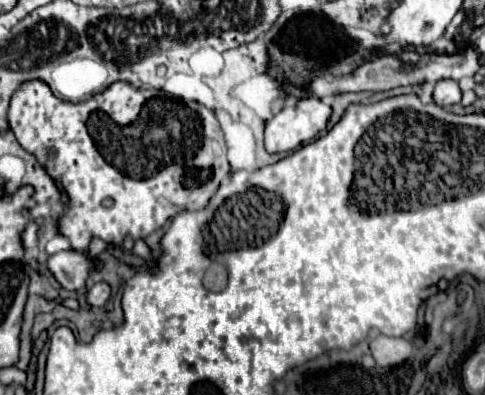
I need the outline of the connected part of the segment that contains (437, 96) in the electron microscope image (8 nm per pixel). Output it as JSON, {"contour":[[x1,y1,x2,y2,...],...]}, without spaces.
{"contour":[[440,80,434,86,434,102,438,106,452,106,458,104,462,98,462,92,454,80]]}

